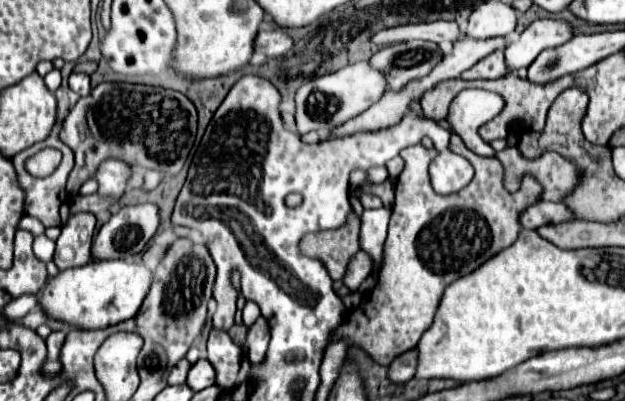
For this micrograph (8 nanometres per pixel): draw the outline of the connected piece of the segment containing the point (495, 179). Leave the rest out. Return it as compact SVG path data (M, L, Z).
M452 135L450 149L466 157L474 167L474 179L462 191L450 195L438 195L428 181L428 165L434 159L434 149L426 149L422 143L418 143L400 151L400 157L404 159L404 171L396 181L396 203L392 207L388 239L384 245L384 263L378 275L378 283L368 293L368 303L360 303L356 309L350 309L344 321L330 335L330 341L344 339L350 347L356 345L364 349L378 365L390 365L390 361L398 353L410 351L418 345L422 333L430 327L430 321L434 319L444 289L462 275L468 275L474 269L478 269L500 249L510 247L520 233L518 213L526 209L526 205L532 205L534 201L540 199L538 197L540 187L538 181L534 181L534 177L524 177L522 189L510 193L502 185L502 165L498 159L480 157L472 153L458 135Z

